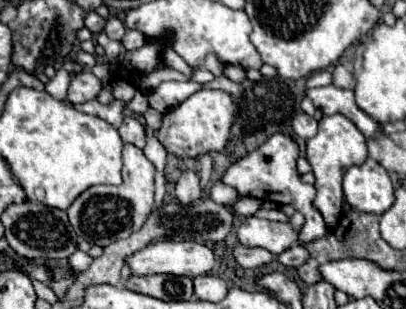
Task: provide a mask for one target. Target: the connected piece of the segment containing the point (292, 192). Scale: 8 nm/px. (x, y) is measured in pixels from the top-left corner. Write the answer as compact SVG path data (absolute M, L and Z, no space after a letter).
M274 133L260 147L238 157L222 175L222 183L236 189L240 197L248 195L248 197L256 197L262 201L272 201L276 205L292 205L294 209L298 209L306 217L306 223L300 231L300 241L314 241L314 239L326 235L328 229L324 227L322 215L312 205L316 189L312 185L300 181L298 171L296 171L296 159L298 159L296 141L284 133Z

